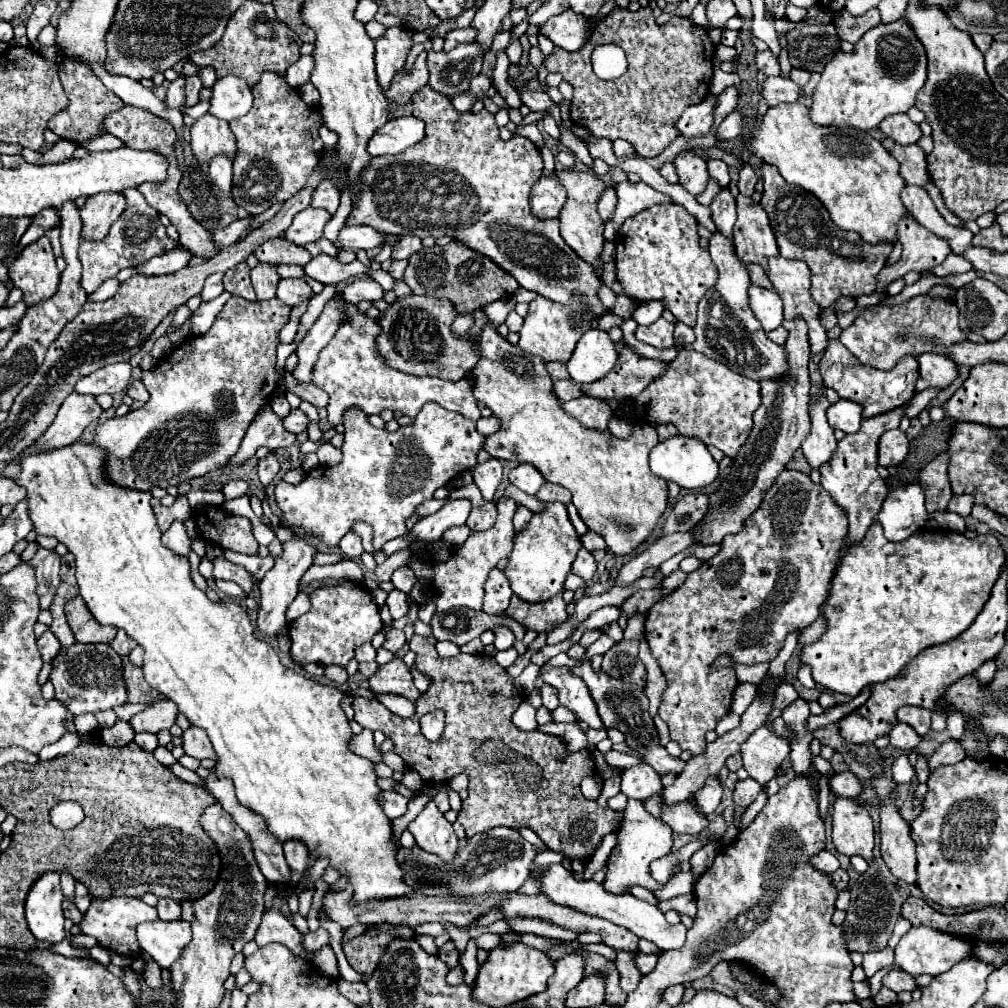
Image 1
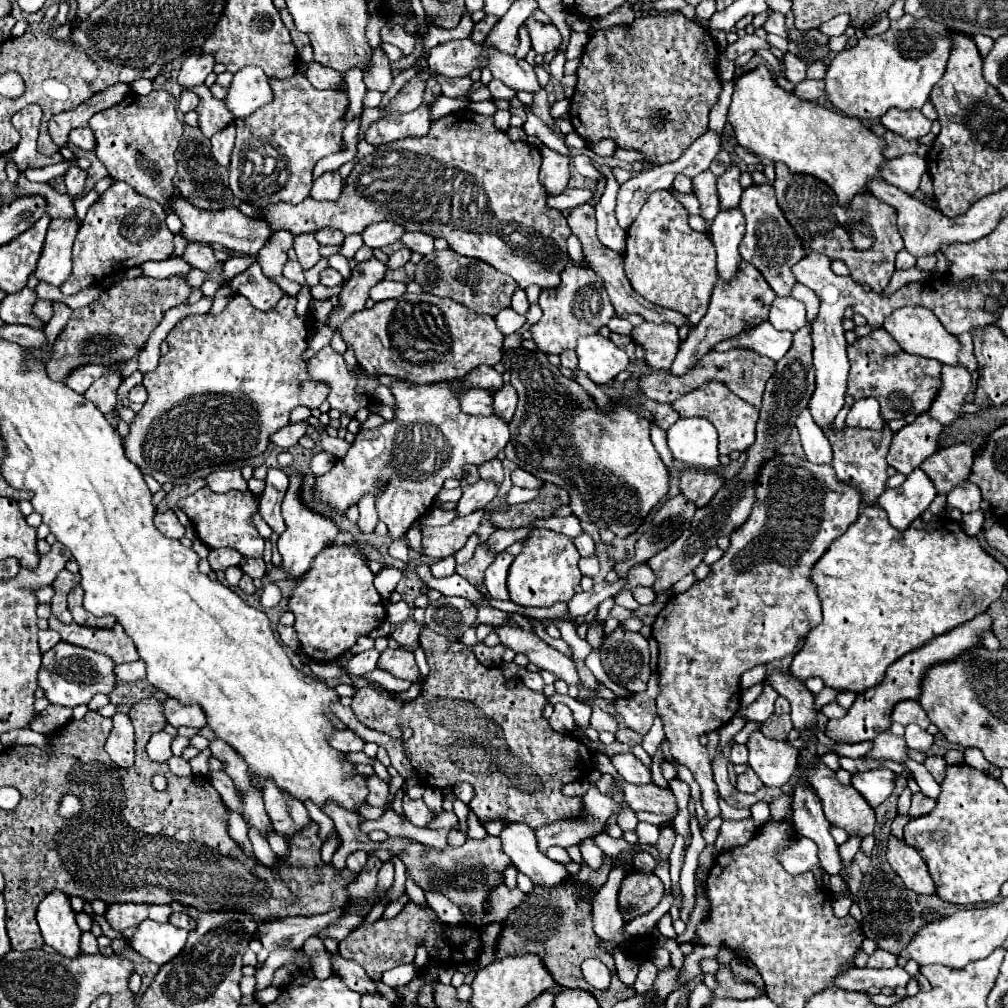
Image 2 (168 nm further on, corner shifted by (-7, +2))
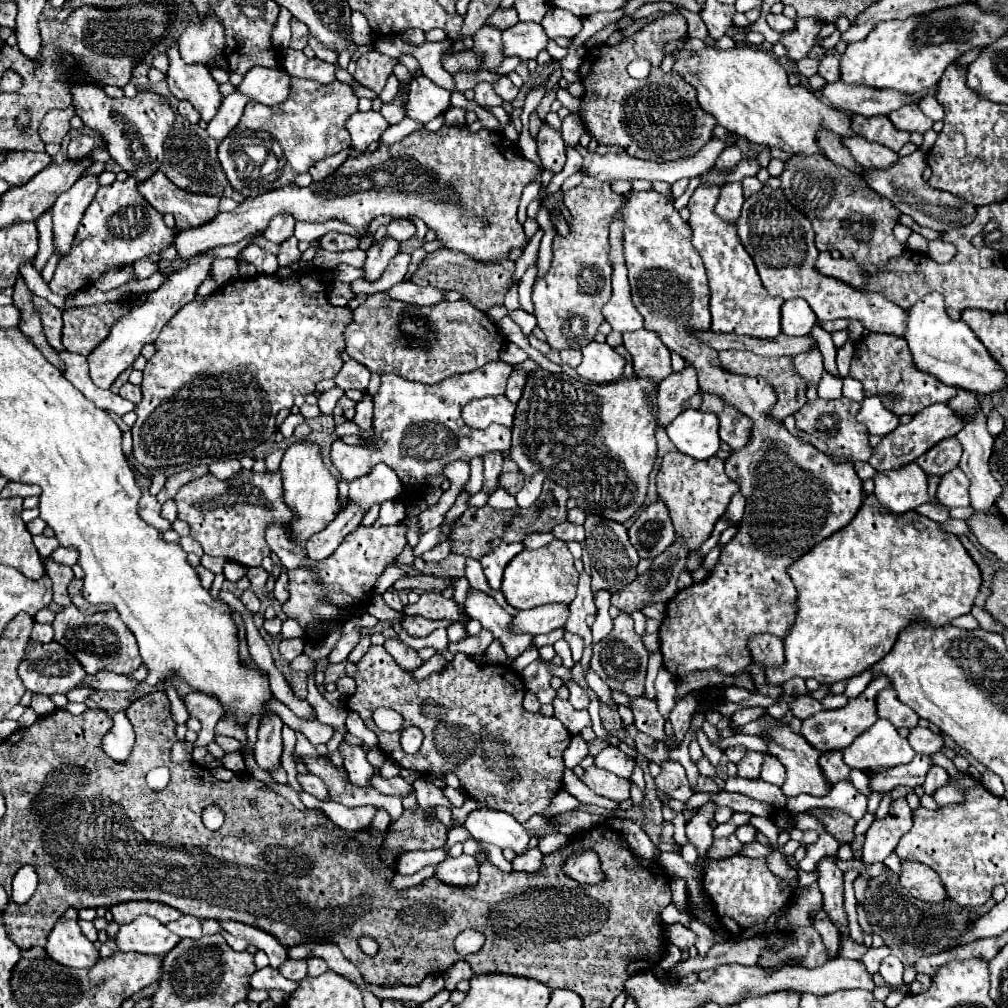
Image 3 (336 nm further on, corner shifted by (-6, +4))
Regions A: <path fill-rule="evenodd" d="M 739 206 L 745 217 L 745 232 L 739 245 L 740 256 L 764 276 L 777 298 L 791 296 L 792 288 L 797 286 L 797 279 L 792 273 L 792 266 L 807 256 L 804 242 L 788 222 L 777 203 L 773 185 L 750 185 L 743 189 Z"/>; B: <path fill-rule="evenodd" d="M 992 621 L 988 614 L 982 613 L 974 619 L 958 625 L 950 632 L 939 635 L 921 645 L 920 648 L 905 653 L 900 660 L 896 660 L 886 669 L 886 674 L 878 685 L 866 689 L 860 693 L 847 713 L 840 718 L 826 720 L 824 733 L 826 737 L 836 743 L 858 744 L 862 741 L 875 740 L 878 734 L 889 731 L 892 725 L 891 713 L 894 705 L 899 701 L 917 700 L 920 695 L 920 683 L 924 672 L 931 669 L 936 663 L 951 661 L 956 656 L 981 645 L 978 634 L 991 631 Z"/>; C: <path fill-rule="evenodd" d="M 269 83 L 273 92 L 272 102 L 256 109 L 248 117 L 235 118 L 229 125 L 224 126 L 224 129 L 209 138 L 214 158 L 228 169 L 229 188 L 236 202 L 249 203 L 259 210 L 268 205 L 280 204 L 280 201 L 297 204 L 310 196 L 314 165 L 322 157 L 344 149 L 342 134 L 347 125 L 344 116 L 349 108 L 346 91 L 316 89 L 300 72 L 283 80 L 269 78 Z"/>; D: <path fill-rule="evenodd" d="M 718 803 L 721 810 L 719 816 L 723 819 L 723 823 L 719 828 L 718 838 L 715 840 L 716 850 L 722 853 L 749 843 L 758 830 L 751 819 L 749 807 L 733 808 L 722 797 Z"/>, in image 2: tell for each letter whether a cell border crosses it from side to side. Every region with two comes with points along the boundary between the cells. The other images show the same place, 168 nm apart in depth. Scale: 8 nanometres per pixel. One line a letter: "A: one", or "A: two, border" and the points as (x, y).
A: one
B: one
C: two, border (235, 120), (234, 142), (228, 158), (228, 167)
D: two, border (750, 818), (743, 818), (741, 820), (725, 819), (723, 821)

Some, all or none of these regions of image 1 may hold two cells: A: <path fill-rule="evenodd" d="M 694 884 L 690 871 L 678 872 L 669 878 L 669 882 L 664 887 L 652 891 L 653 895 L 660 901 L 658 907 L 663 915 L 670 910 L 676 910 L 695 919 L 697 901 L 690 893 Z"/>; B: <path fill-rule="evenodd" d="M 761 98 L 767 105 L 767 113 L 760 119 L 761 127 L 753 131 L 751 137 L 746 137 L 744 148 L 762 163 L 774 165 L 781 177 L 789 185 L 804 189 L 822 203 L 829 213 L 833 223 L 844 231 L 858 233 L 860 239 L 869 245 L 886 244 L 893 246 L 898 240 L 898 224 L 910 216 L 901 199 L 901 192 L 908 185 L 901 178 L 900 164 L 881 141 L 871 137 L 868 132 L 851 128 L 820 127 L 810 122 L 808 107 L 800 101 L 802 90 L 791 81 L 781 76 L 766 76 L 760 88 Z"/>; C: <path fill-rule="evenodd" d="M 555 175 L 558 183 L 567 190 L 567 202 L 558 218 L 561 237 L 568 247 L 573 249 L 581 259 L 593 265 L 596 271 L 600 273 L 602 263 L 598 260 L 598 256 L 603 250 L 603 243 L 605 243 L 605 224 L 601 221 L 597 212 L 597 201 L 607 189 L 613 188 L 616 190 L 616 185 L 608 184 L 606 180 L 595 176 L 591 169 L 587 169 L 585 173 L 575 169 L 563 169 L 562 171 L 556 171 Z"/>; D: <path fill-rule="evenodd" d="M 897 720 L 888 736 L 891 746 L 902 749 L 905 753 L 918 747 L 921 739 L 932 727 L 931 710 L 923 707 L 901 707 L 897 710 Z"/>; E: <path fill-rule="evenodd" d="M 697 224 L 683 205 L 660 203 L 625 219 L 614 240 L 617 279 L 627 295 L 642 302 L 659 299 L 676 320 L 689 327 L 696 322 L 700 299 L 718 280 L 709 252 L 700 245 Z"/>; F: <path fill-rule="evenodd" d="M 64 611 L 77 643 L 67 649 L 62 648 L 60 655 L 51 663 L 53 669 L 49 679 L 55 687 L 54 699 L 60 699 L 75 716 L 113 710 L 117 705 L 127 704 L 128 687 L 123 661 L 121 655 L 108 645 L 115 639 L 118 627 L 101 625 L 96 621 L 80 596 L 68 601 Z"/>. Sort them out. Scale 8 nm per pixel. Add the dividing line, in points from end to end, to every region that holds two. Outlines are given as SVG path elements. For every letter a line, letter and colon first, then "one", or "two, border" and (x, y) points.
A: two, border (689, 893), (672, 896), (660, 902)
B: two, border (799, 100), (797, 99), (793, 102), (784, 101), (767, 108)
C: one
D: two, border (898, 722), (906, 722), (921, 738)
E: one
F: two, border (77, 642), (92, 643), (107, 644)

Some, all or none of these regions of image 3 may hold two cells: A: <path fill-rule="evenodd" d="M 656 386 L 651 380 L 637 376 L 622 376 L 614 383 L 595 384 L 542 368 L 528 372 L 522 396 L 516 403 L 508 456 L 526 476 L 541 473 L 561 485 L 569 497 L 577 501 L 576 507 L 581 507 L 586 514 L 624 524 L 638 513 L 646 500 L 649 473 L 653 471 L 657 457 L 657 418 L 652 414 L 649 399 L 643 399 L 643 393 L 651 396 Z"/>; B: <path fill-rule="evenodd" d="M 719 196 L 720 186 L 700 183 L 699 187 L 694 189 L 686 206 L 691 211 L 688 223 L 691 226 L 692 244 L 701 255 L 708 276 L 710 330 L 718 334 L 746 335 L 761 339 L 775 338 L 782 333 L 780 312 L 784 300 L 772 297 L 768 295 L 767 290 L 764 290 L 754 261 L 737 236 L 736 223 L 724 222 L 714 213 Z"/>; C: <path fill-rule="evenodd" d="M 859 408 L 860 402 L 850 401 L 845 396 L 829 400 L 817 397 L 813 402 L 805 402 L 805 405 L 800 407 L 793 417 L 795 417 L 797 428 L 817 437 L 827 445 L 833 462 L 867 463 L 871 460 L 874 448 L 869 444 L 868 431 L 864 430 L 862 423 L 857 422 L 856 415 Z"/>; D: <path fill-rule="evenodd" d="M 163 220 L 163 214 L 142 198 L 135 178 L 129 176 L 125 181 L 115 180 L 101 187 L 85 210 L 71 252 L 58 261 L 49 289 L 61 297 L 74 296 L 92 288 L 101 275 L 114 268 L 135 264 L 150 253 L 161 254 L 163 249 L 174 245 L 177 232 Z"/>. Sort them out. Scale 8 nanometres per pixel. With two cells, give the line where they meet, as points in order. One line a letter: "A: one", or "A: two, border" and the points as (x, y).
A: one
B: one
C: one
D: one

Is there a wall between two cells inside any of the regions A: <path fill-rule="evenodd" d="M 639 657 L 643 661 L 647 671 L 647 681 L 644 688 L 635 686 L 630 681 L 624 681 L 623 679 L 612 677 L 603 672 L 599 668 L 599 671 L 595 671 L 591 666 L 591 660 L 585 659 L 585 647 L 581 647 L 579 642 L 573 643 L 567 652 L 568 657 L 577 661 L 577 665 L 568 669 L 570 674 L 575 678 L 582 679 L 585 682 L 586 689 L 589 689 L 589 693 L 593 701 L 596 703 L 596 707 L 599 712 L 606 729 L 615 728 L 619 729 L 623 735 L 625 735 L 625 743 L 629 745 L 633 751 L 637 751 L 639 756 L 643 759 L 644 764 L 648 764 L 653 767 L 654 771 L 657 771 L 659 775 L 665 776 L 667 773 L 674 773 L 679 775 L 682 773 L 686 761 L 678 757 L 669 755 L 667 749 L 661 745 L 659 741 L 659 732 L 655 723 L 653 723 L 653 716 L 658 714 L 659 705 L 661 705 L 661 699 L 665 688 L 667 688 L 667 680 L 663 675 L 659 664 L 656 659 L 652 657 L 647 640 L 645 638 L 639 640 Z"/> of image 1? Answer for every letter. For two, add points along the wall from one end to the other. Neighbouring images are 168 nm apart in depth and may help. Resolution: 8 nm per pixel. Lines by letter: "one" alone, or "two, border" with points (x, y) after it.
A: two, border (644, 688), (643, 692), (649, 702), (648, 712), (652, 716)

